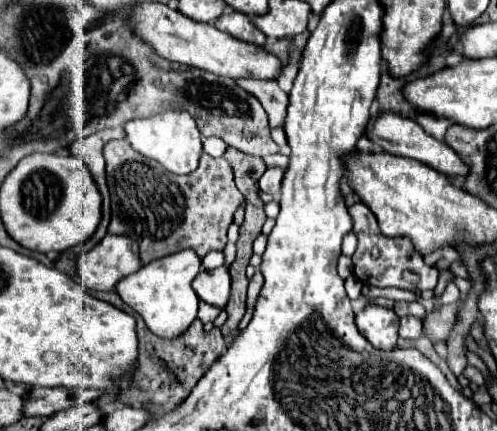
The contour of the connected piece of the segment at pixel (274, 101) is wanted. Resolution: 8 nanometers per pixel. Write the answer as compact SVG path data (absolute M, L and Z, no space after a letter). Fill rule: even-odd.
M248 78L248 80L236 80L246 92L250 92L252 96L256 96L262 106L266 108L268 112L268 118L270 118L270 128L280 128L284 118L286 118L286 106L288 106L288 94L282 92L278 88L278 84L274 80L254 80L254 78Z

